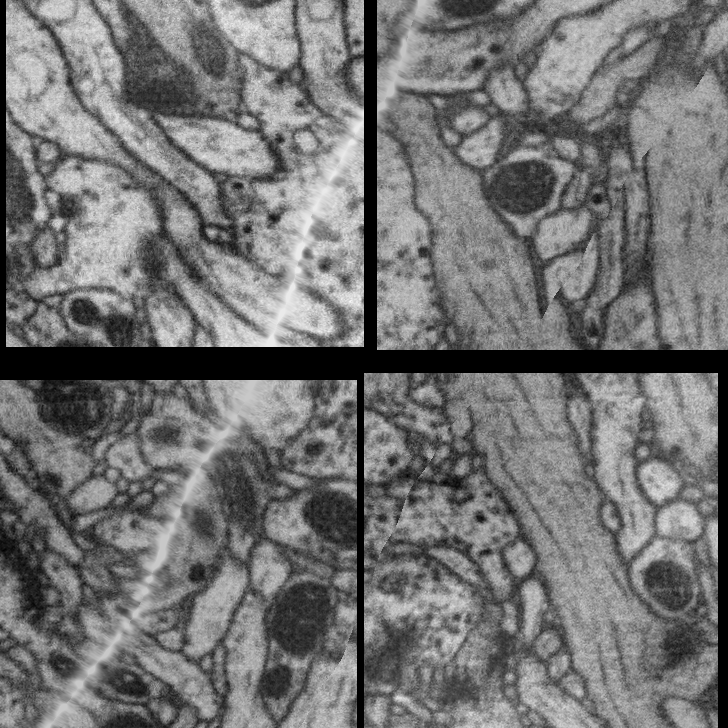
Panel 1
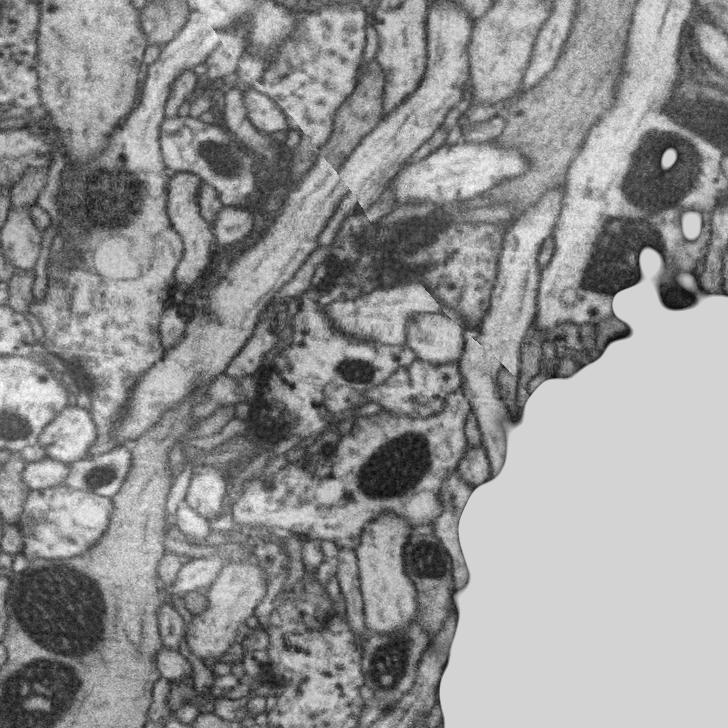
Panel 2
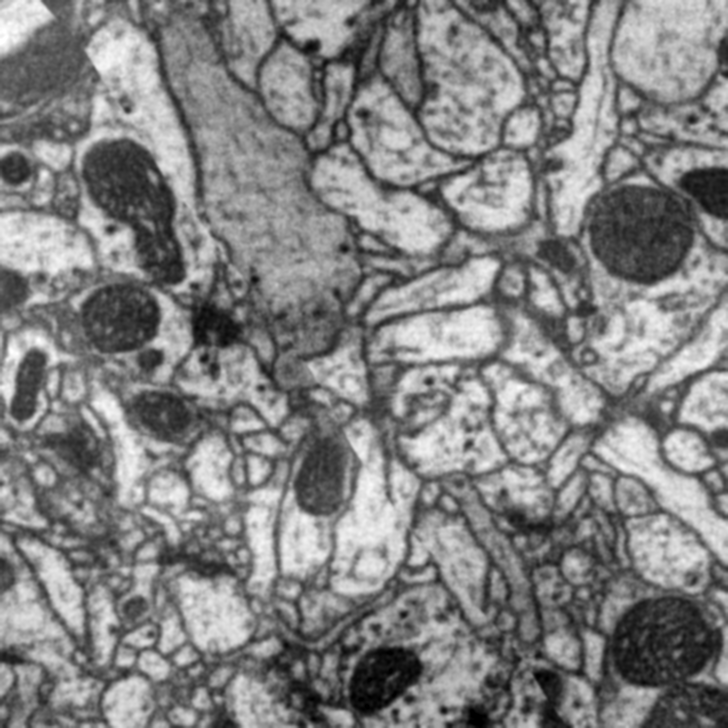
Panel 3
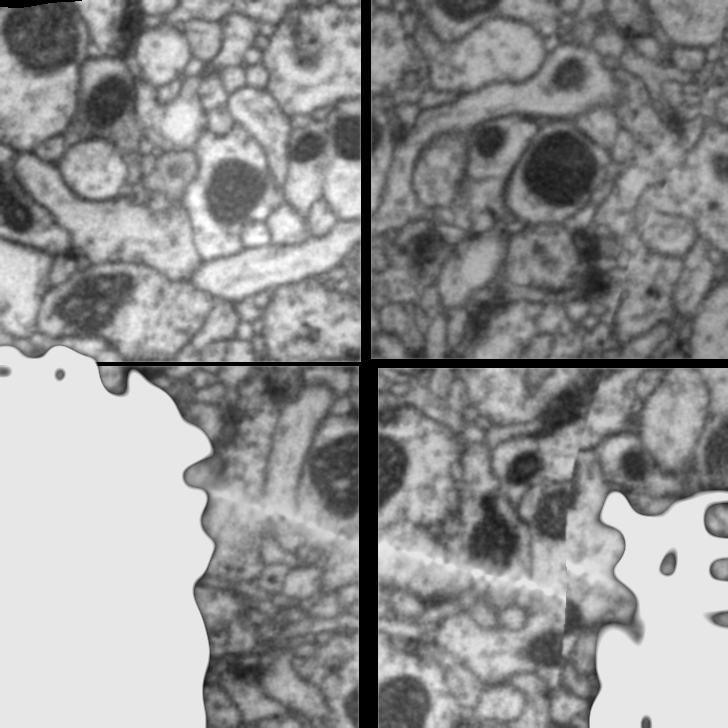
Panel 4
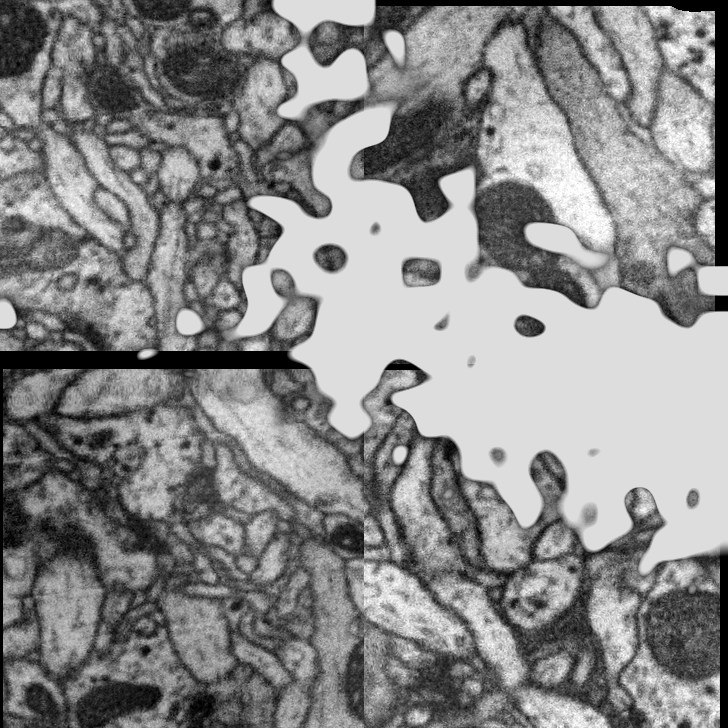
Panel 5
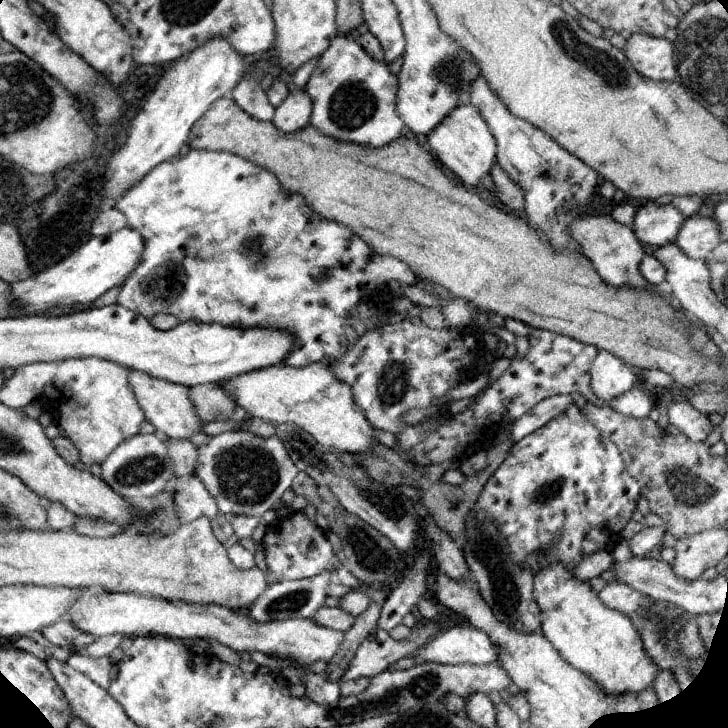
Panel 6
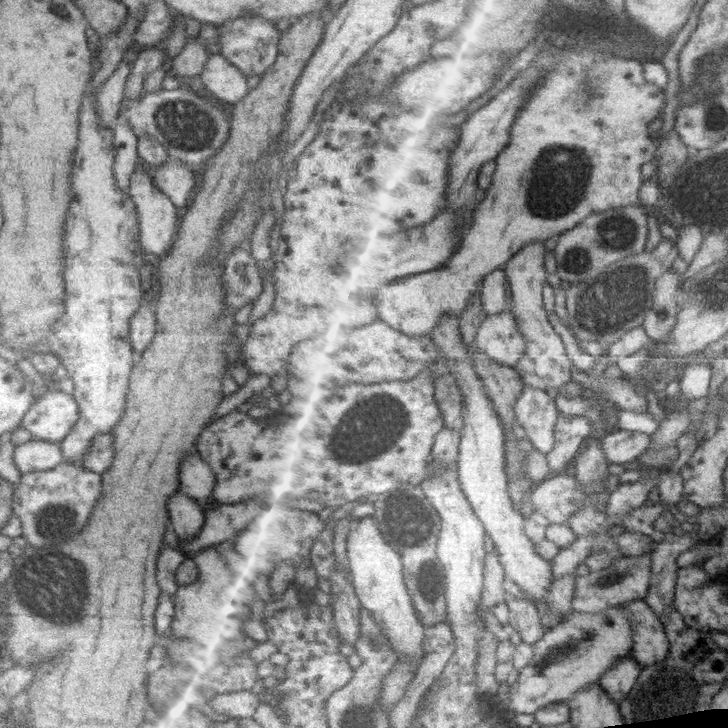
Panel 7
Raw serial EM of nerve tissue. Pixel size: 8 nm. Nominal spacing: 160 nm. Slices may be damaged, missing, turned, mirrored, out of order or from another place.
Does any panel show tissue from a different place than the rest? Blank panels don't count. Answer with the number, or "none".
4

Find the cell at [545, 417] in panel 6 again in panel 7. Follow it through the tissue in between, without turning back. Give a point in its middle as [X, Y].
[221, 523]

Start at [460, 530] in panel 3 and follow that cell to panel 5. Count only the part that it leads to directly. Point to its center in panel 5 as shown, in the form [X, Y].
[198, 627]

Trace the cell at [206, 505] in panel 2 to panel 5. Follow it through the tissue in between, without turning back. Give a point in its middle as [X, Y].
[260, 528]

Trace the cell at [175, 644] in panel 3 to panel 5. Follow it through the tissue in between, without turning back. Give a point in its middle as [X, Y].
[243, 246]

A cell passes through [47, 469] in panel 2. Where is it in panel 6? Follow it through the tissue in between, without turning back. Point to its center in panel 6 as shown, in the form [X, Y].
[700, 235]

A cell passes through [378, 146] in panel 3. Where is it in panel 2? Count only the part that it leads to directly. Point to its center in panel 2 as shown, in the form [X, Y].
[400, 20]

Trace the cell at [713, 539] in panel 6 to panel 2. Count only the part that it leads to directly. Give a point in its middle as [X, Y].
[208, 727]

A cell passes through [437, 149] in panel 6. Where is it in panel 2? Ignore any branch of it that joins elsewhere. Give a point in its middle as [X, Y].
[182, 210]

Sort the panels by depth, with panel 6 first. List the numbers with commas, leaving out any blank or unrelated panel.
6, 1, 7, 2, 5, 3

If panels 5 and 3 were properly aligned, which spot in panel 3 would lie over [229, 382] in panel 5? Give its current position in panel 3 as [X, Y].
[522, 337]

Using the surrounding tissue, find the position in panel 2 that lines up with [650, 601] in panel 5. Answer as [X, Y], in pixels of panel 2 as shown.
[151, 169]

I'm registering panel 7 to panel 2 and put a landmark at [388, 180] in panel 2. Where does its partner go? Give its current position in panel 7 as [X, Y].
[324, 111]

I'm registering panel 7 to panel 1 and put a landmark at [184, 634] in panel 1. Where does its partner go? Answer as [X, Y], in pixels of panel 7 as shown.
[527, 541]

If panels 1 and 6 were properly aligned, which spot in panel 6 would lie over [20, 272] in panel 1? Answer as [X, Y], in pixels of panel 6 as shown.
[50, 486]

